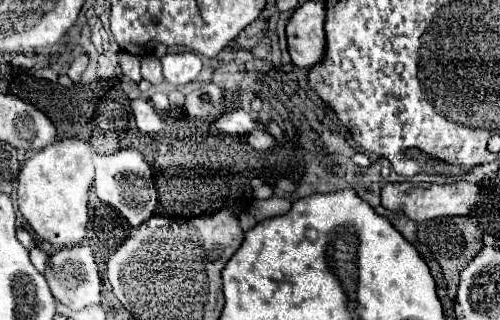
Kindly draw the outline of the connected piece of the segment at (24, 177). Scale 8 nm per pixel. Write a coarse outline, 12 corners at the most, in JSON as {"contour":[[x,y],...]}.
{"contour":[[57,141],[17,179],[41,239],[77,245],[93,199],[91,145]]}

